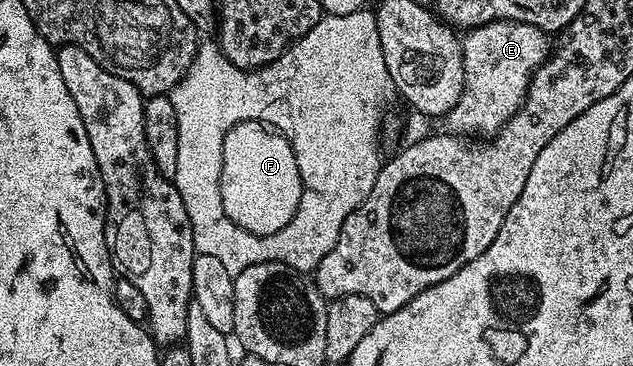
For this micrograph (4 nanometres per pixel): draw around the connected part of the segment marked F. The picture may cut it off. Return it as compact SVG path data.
M241 120L225 134L221 150L220 199L223 201L224 212L233 224L255 236L277 233L290 223L291 217L298 211L303 191L295 153L280 132L272 131L257 120Z

